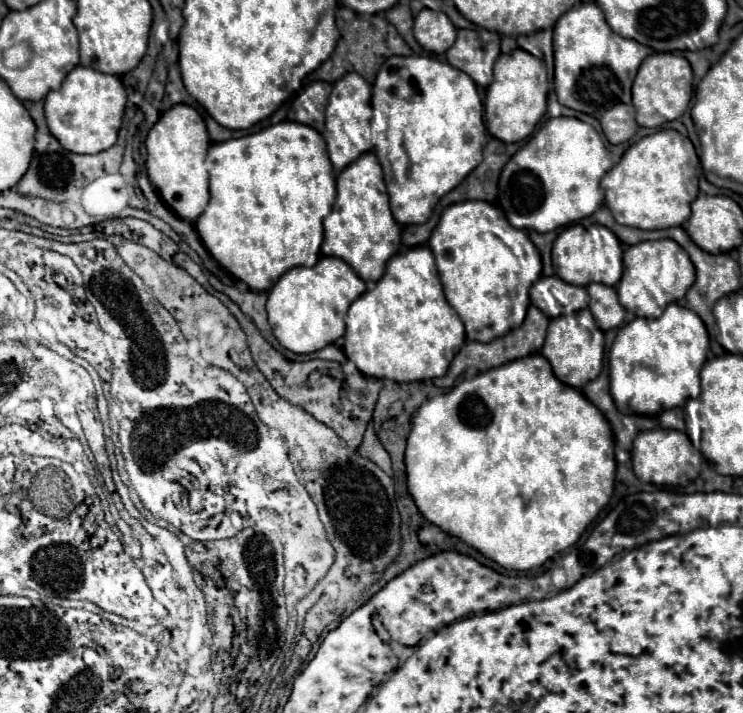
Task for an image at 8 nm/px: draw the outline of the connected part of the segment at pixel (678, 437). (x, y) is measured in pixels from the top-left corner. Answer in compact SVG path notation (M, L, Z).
M650 429L638 433L632 445L632 468L636 477L654 485L688 485L700 473L702 455L694 449L684 431Z

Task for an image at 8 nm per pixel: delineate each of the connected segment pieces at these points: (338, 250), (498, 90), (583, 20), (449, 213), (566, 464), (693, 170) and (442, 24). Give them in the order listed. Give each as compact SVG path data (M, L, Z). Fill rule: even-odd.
M364 153L358 157L352 165L340 171L338 175L338 193L334 211L342 217L342 229L344 229L344 241L340 243L322 243L320 251L324 255L340 257L356 269L356 273L364 281L378 281L384 275L386 261L398 253L400 249L400 225L394 221L388 193L384 185L384 175L380 169L380 163L376 161L374 153Z
M516 49L508 55L500 55L494 69L494 81L486 93L486 127L488 131L504 141L516 143L532 135L538 121L546 113L546 69L542 63L524 49Z
M584 3L564 13L553 29L554 91L570 109L600 117L612 105L630 103L632 81L650 49L614 33L596 3Z
M488 201L454 203L444 209L436 229L430 235L428 245L436 257L436 267L438 267L440 279L442 279L444 293L448 287L448 303L460 315L464 327L466 327L466 337L470 341L490 343L496 337L502 337L504 333L508 333L510 329L523 323L530 305L530 285L542 273L542 259L526 231L512 227L508 223L508 219L504 217L502 209L490 205Z
M528 355L510 361L506 365L494 367L490 371L478 373L472 379L464 379L458 385L454 385L448 393L426 401L416 411L416 417L412 419L412 431L408 435L408 447L406 447L406 473L408 473L408 491L414 497L420 513L428 521L438 525L446 533L466 541L468 545L472 545L482 555L496 561L508 571L532 571L542 567L556 553L562 553L564 549L572 547L586 531L586 527L594 521L594 517L600 513L600 509L610 501L610 495L614 491L614 475L616 475L614 437L602 411L594 403L590 403L578 389L572 389L570 385L558 381L546 357Z
M662 129L656 131L644 139L640 139L636 145L632 145L620 159L618 165L614 165L602 179L604 189L604 201L608 209L612 211L614 219L620 225L638 227L638 229L668 229L682 225L690 217L690 203L696 199L699 193L699 164L692 141L674 131L674 129Z
M422 9L414 19L414 37L426 51L442 55L452 47L452 41L456 39L456 27L444 13Z

